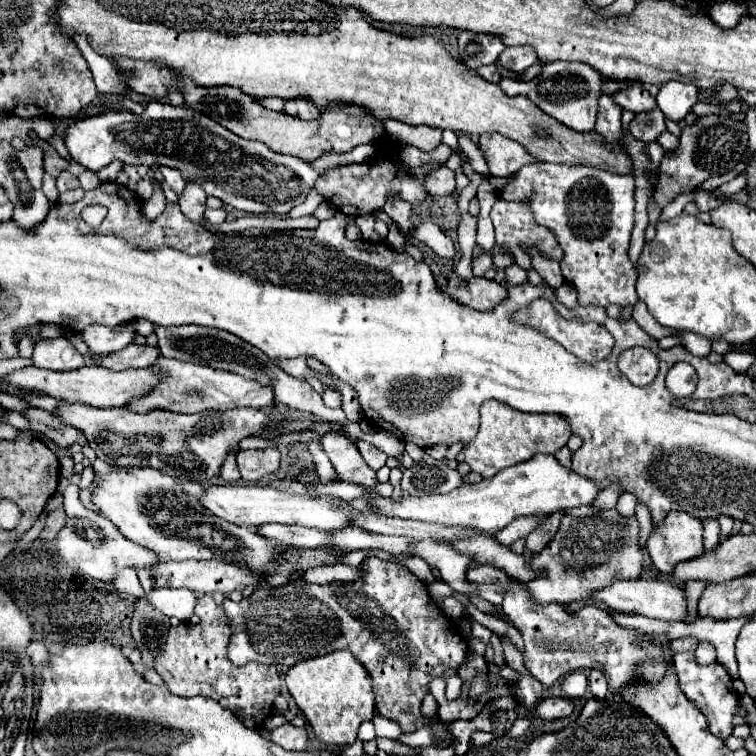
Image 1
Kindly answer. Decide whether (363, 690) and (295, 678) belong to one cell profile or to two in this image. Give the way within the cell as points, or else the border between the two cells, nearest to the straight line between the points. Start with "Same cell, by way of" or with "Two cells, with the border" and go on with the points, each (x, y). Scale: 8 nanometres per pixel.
Same cell, by way of (328, 689)

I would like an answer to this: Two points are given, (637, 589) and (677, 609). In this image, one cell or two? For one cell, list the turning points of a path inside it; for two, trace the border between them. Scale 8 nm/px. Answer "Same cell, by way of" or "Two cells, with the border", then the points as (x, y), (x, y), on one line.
Same cell, by way of (660, 594)

